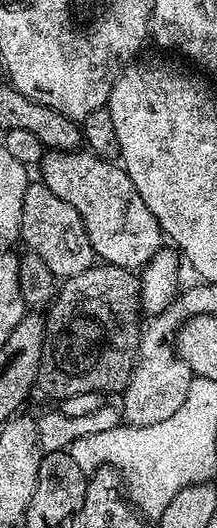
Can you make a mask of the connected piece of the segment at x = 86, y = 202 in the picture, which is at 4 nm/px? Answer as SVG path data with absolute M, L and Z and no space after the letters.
M51 150L43 157L42 168L41 183L53 190L61 202L69 202L77 210L102 263L135 270L164 247L165 237L157 218L153 218L149 206L145 206L145 198L137 194L137 186L133 186L129 174L118 163L103 160L90 150Z

